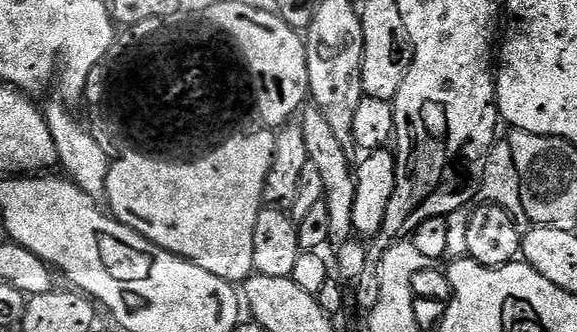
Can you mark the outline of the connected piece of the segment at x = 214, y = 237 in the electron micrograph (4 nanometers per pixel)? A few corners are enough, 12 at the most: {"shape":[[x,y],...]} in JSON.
{"shape":[[275,134],[195,166],[116,157],[117,221],[221,280],[255,273]]}

